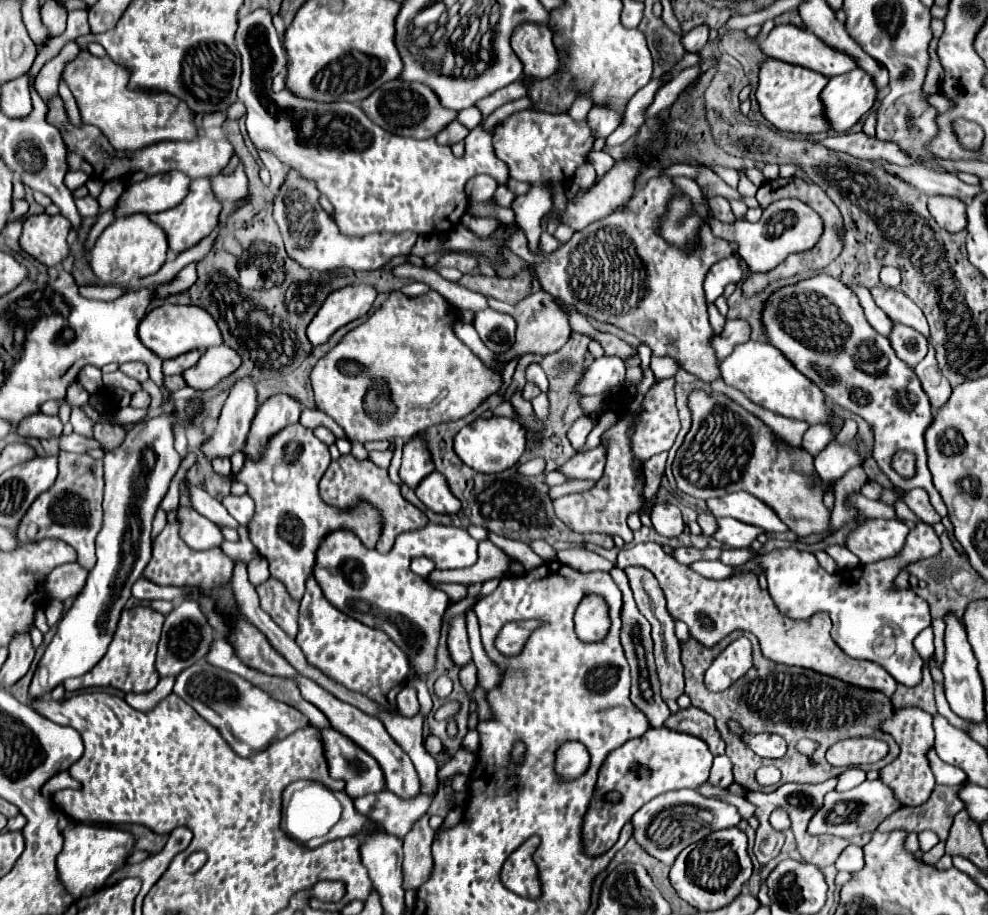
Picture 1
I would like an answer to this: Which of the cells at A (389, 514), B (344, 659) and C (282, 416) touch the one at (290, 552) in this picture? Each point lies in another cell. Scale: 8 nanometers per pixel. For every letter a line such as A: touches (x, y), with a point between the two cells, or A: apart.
A: touches (352, 505)
B: touches (304, 586)
C: touches (268, 439)

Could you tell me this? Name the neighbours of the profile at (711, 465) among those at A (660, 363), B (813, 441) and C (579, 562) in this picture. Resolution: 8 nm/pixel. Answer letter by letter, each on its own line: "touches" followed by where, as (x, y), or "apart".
A: apart
B: touches (806, 451)
C: apart

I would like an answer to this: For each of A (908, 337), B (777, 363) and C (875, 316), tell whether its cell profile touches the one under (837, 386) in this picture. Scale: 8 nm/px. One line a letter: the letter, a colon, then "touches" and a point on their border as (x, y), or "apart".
A: touches (898, 356)
B: touches (800, 371)
C: touches (864, 314)

